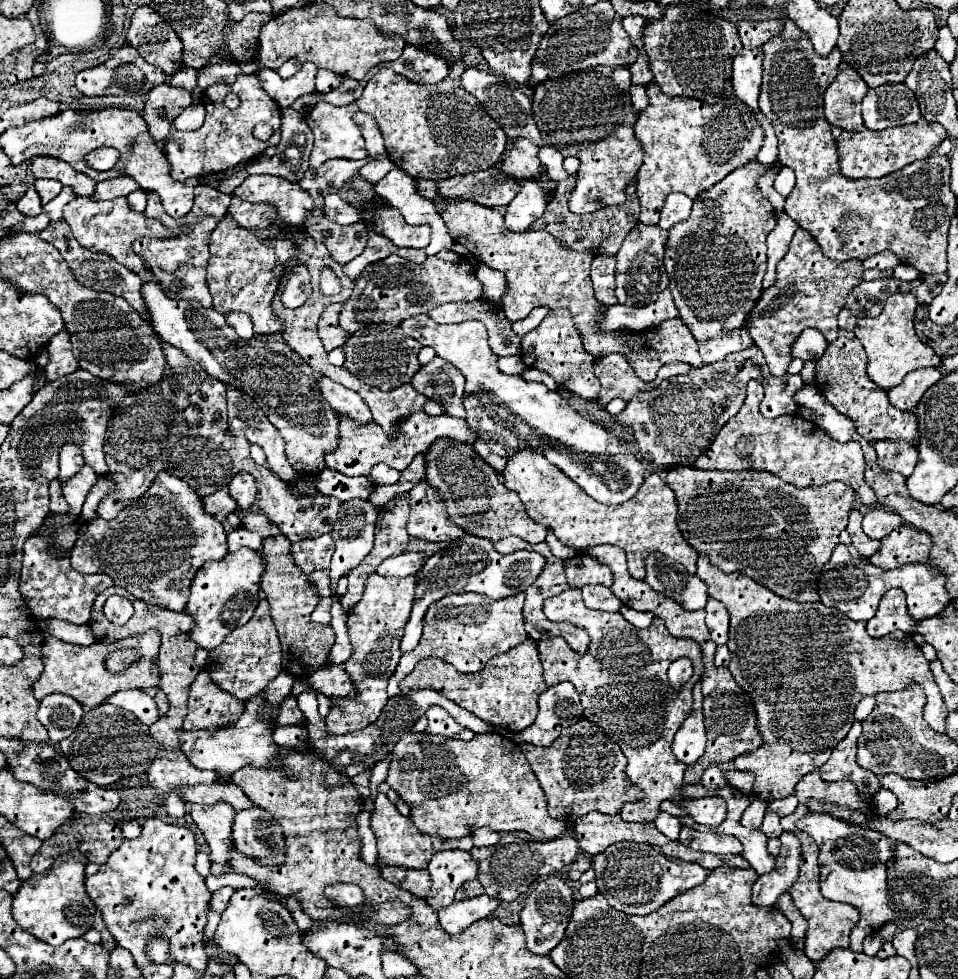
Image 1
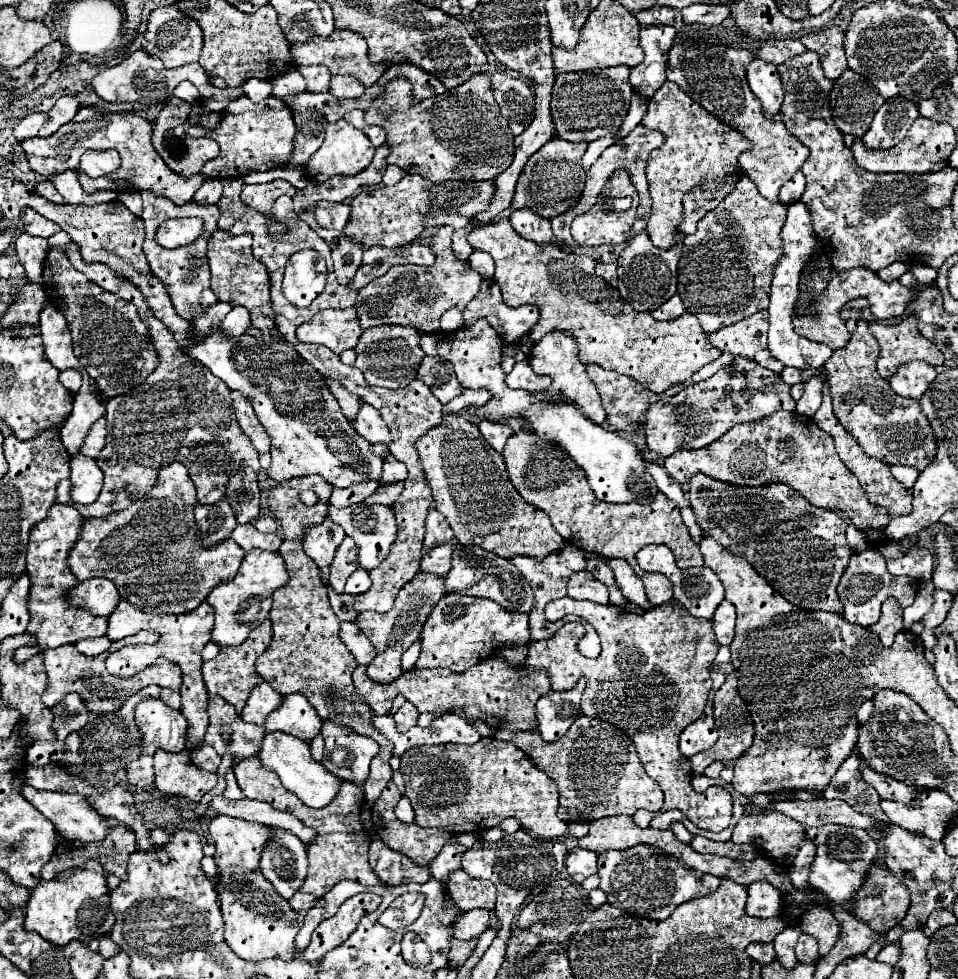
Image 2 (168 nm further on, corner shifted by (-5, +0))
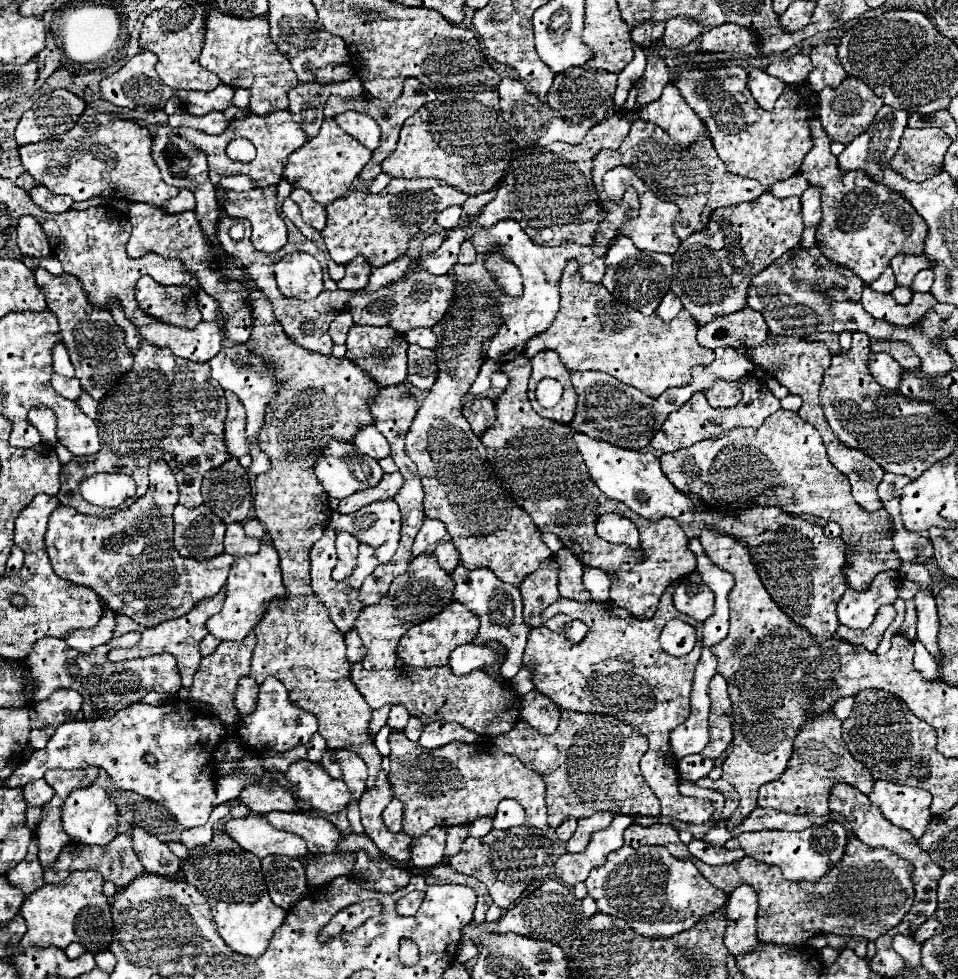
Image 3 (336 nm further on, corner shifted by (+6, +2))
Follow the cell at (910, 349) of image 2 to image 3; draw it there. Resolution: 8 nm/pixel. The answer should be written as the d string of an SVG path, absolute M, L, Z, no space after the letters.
M871 341L871 351L873 353L889 353L897 363L901 363L901 367L913 371L921 365L921 359L915 355L915 351L911 349L909 343L903 341Z

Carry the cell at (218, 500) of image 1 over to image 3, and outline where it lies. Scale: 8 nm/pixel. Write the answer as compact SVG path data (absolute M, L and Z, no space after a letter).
M183 505L175 507L175 537L173 543L183 557L209 559L223 553L223 535L225 525L215 517L215 513L199 505L195 509L187 509Z

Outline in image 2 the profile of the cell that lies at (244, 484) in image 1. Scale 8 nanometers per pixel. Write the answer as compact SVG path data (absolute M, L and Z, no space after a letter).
M242 469L234 475L228 485L224 497L228 499L230 507L238 523L250 523L258 517L258 503L260 503L260 489L256 481L256 473L252 469Z

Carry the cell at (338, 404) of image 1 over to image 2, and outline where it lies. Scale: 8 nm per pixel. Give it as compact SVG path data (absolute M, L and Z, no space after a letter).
M360 401L360 413L352 427L370 443L382 443L386 447L390 445L390 431L386 429L386 423L382 421L380 413L364 401Z

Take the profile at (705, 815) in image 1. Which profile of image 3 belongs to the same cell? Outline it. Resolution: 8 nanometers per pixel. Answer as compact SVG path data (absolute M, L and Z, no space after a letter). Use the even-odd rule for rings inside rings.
M675 583L667 587L661 595L657 613L651 619L637 619L627 613L627 609L605 603L577 603L571 599L559 599L543 611L543 619L551 619L557 613L565 613L573 619L583 621L589 633L581 643L571 643L569 639L559 639L547 627L531 629L523 665L533 673L535 687L551 697L561 709L571 709L577 713L599 713L621 719L623 723L641 731L649 741L649 749L641 757L641 775L661 801L661 813L657 817L637 815L633 821L637 825L655 825L661 817L673 817L683 823L703 825L713 815L713 803L707 799L685 797L679 793L679 761L669 747L669 733L689 717L689 693L693 685L693 671L701 657L701 623L679 613L673 605L671 591ZM681 619L697 629L697 645L685 657L671 657L659 645L659 633L667 621Z

